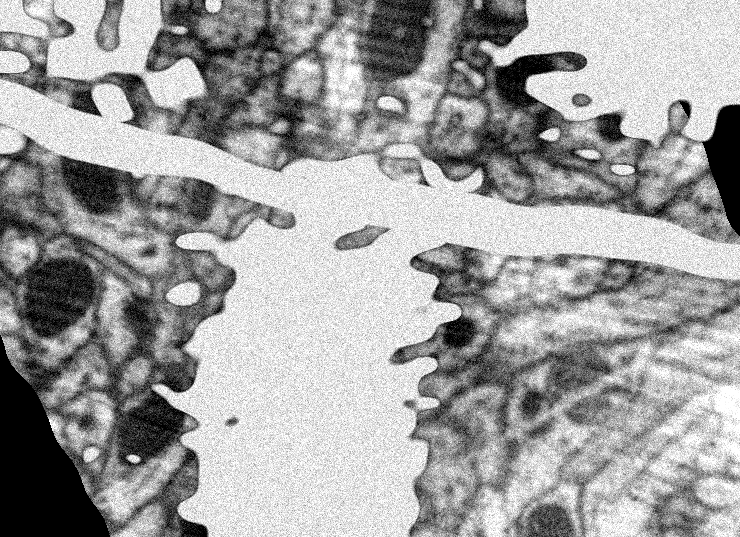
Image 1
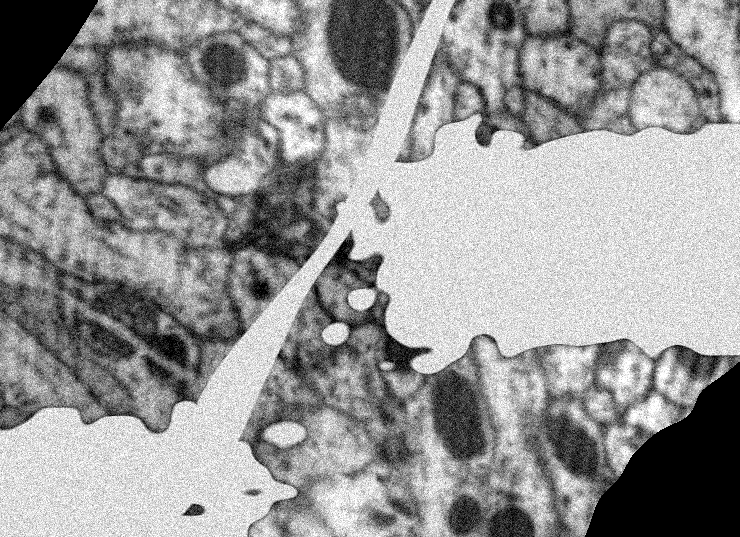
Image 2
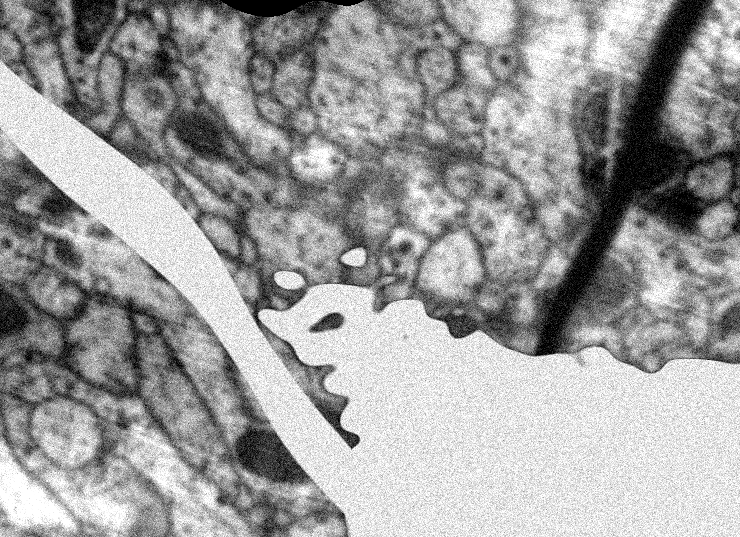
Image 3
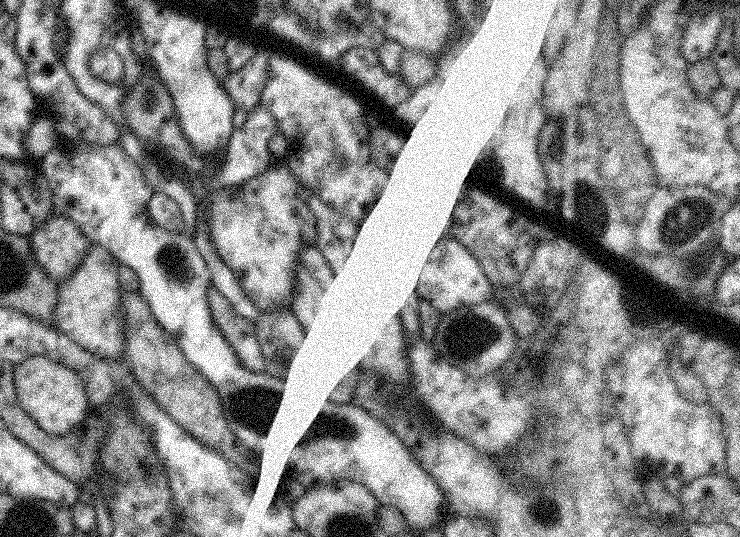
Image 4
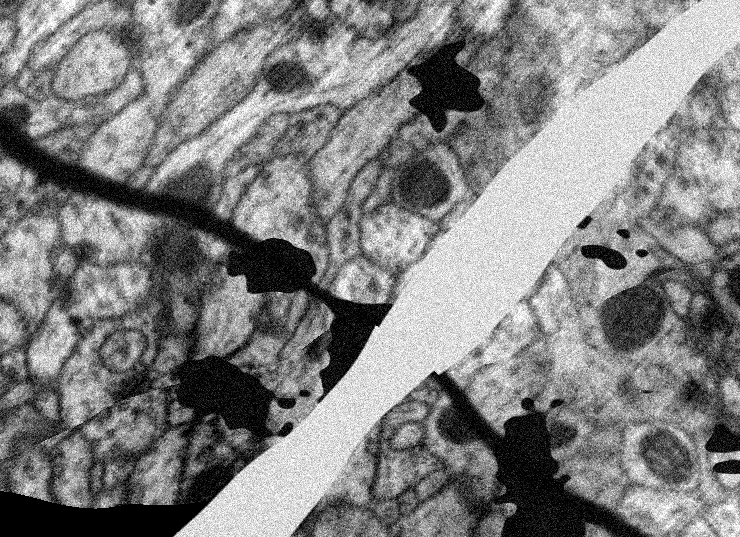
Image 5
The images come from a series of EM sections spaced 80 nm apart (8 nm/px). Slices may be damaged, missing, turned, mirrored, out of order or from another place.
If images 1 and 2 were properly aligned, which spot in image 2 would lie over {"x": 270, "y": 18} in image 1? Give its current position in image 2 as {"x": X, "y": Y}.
{"x": 515, "y": 53}

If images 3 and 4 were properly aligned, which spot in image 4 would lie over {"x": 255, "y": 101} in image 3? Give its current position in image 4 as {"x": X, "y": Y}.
{"x": 209, "y": 62}

